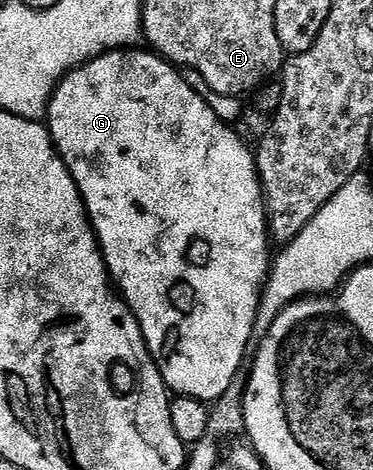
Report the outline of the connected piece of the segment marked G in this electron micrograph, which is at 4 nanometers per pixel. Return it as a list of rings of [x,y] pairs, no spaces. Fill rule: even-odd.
[[[123,49],[120,51],[109,51],[100,57],[90,59],[83,63],[81,67],[77,67],[75,71],[65,75],[58,83],[57,89],[54,90],[54,96],[50,98],[50,109],[48,112],[48,126],[50,128],[50,136],[54,142],[54,147],[60,153],[60,157],[64,161],[64,165],[68,165],[68,169],[72,173],[72,177],[76,181],[76,185],[82,194],[82,200],[86,206],[86,212],[90,215],[90,224],[94,226],[94,236],[98,239],[98,244],[102,250],[102,256],[106,262],[106,268],[110,274],[110,282],[116,288],[119,295],[122,296],[123,301],[132,309],[132,313],[136,317],[136,321],[140,325],[140,329],[144,333],[144,341],[146,342],[146,349],[150,353],[150,358],[156,364],[158,362],[157,374],[160,376],[163,383],[175,396],[185,397],[188,399],[201,399],[203,401],[217,401],[222,394],[232,385],[234,379],[239,378],[242,362],[247,362],[248,351],[246,355],[246,346],[250,343],[250,338],[253,337],[254,331],[258,327],[258,310],[260,309],[260,299],[262,291],[266,287],[266,281],[270,277],[270,264],[272,262],[272,240],[270,238],[270,224],[266,221],[266,205],[262,197],[262,182],[258,176],[258,161],[252,147],[249,147],[240,136],[234,132],[235,128],[229,123],[225,123],[212,111],[208,105],[208,101],[192,89],[185,81],[184,74],[175,64],[165,60],[161,55],[155,53],[153,50],[145,49]]]

